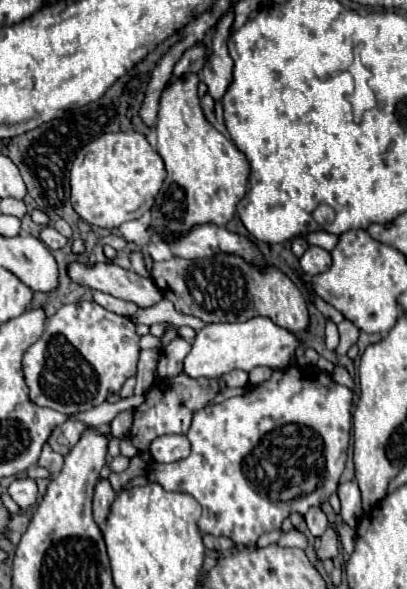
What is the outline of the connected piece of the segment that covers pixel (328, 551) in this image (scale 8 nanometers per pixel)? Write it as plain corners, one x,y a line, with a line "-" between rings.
328,527
328,531
320,539
316,557
318,557
318,561
326,561
326,559
334,559
336,555
338,555
338,535
332,527

